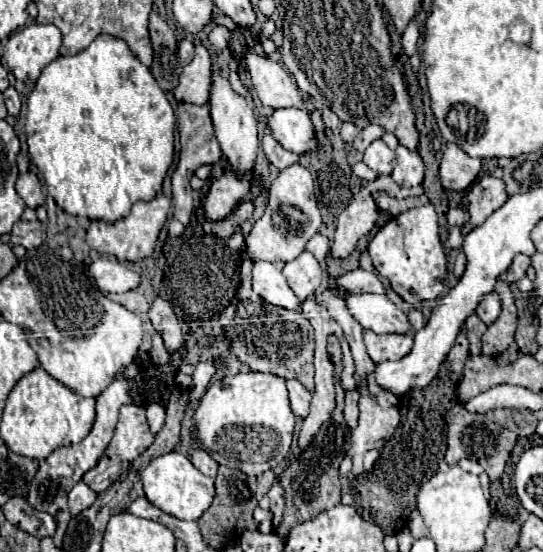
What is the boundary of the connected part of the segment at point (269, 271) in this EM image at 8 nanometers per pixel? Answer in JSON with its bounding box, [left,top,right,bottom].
[252,261,300,309]

